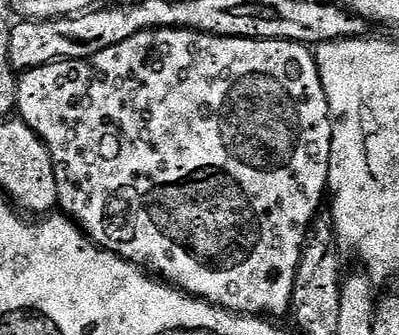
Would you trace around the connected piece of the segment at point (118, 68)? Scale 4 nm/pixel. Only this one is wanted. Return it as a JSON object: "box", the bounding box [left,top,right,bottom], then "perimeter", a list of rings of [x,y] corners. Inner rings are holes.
{"box":[16,29,332,317],"perimeter":[[[161,29],[159,31],[140,31],[139,34],[126,41],[114,45],[88,59],[61,59],[59,63],[47,63],[45,67],[35,67],[32,71],[25,71],[18,79],[18,101],[16,102],[19,118],[39,137],[54,165],[54,177],[58,183],[58,207],[67,218],[75,221],[85,236],[101,251],[106,251],[118,259],[125,259],[135,267],[159,277],[163,282],[181,290],[193,299],[203,299],[222,311],[241,317],[276,317],[287,316],[290,311],[294,281],[298,273],[300,258],[304,252],[304,243],[308,240],[308,232],[321,214],[320,202],[325,202],[328,191],[328,174],[330,173],[330,145],[332,144],[332,119],[328,108],[326,89],[322,89],[320,67],[316,64],[315,54],[307,46],[288,41],[274,41],[273,39],[223,39],[220,35],[205,35],[196,31],[183,29]]]}

